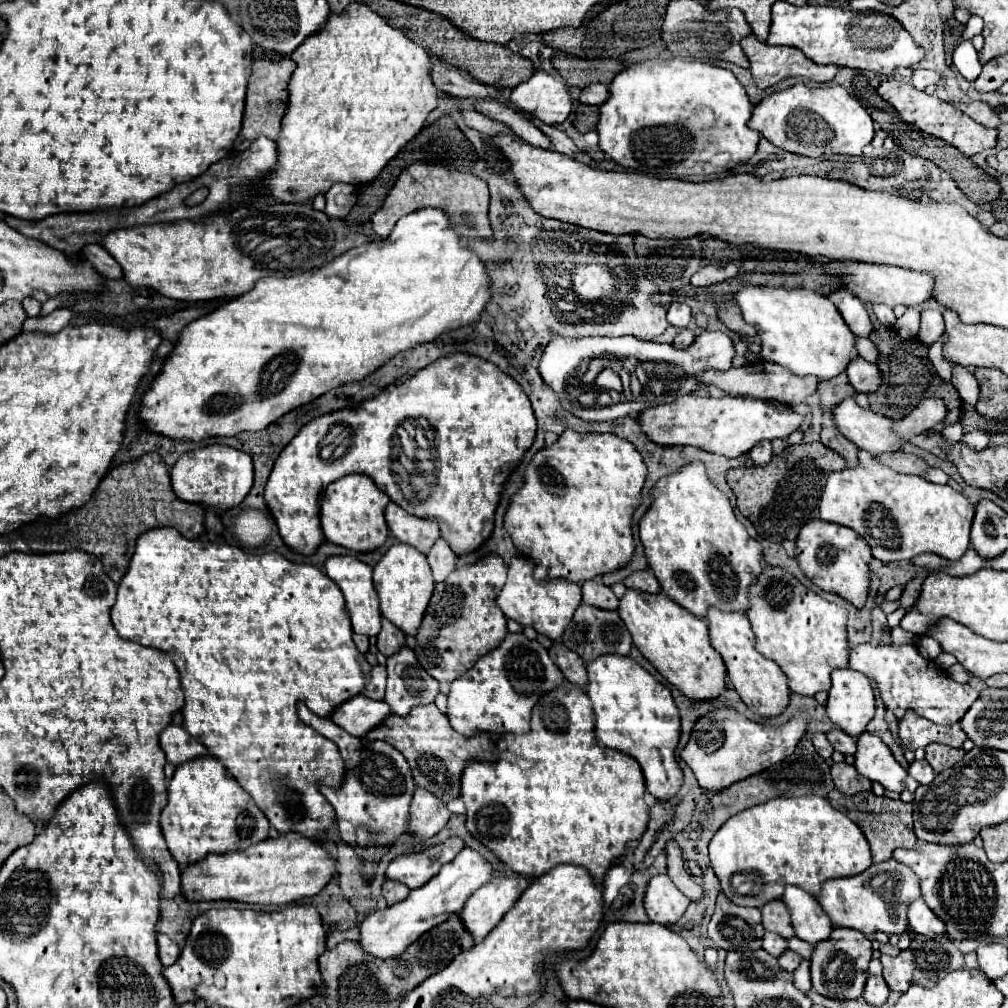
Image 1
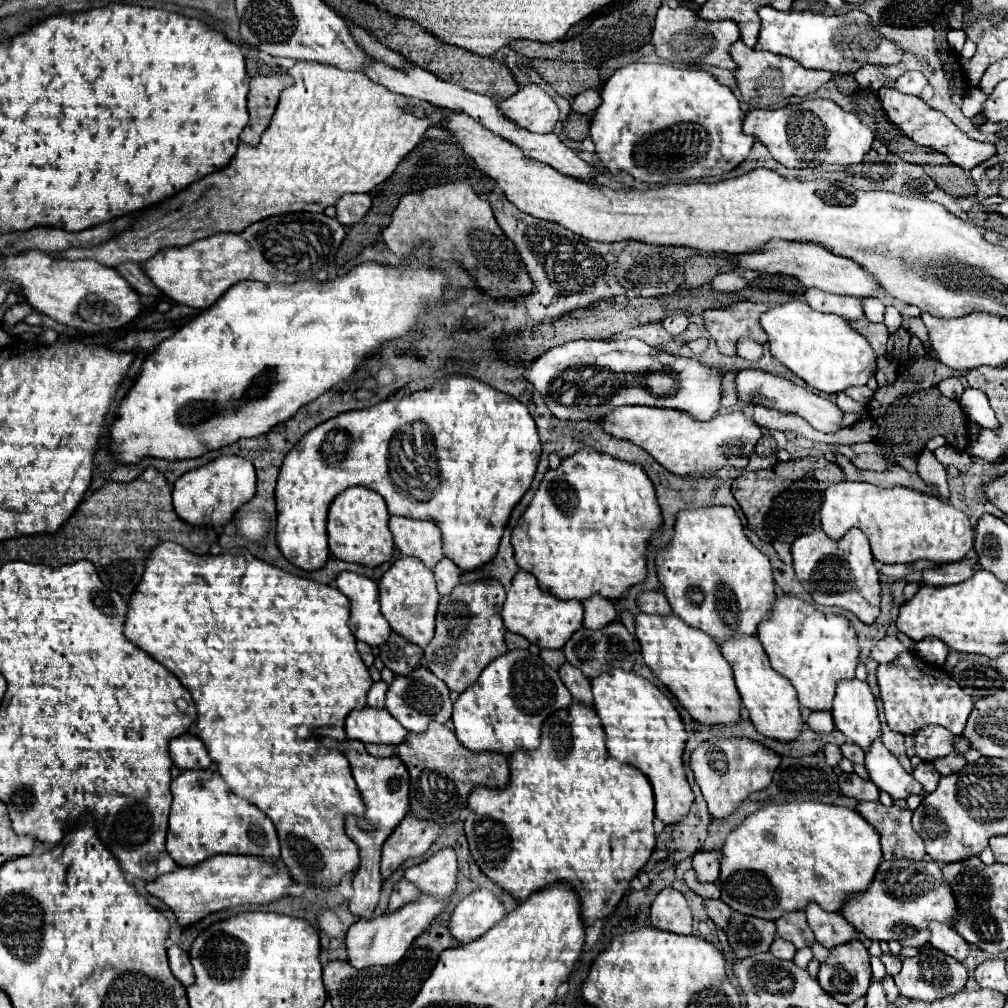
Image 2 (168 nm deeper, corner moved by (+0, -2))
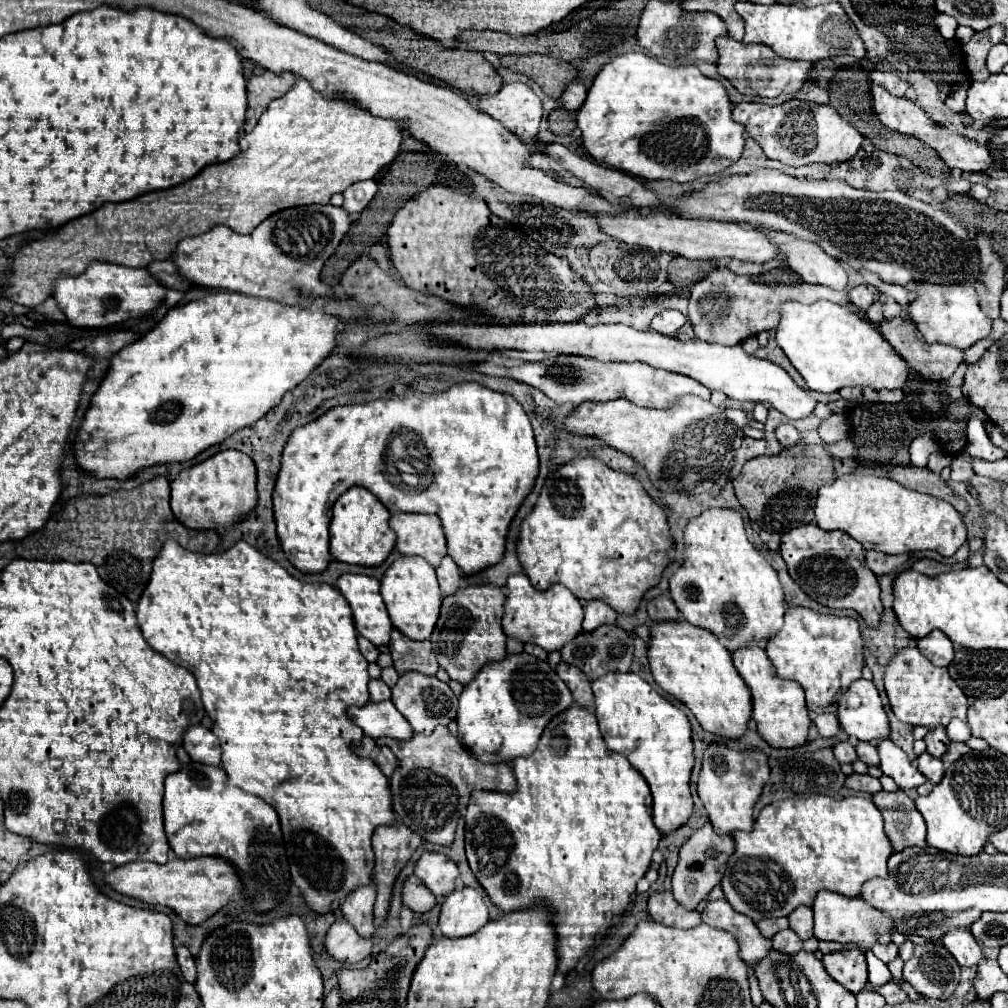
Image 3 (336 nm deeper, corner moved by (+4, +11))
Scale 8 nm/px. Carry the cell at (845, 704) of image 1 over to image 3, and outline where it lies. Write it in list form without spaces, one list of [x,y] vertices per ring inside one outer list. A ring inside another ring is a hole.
[[[868,679],[854,681],[838,701],[840,727],[858,741],[878,741],[888,737],[888,717],[882,709],[878,689]]]

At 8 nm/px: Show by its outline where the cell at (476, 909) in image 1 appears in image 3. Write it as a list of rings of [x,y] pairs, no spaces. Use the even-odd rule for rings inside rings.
[[[464,887],[446,897],[438,927],[446,937],[466,937],[488,923],[488,907],[474,887]]]

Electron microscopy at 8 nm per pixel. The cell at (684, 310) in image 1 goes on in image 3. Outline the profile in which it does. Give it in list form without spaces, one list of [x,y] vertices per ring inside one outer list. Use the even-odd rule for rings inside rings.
[[[664,309],[652,319],[652,329],[662,335],[674,335],[676,329],[680,329],[684,323],[686,323],[686,317],[680,311]]]

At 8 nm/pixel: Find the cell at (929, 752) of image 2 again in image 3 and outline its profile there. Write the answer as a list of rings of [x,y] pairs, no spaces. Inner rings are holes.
[[[934,727],[934,729],[930,729],[930,731],[926,733],[924,741],[926,741],[928,753],[930,753],[932,757],[942,757],[942,755],[946,753],[948,745],[950,745],[950,741],[948,741],[948,737],[946,737],[946,733],[944,733],[944,727]]]

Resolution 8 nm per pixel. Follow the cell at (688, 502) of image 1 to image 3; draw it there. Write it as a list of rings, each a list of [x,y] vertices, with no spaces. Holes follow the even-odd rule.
[[[714,507],[698,517],[692,517],[684,529],[684,559],[680,569],[670,577],[670,595],[682,613],[682,617],[698,627],[712,631],[720,643],[734,651],[734,647],[744,647],[750,641],[770,639],[778,627],[782,627],[784,617],[784,593],[772,565],[758,553],[758,549],[748,541],[742,515],[734,509]]]

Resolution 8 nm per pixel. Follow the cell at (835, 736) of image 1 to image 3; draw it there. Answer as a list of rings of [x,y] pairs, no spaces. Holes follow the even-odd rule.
[[[856,743],[856,753],[860,757],[860,761],[864,761],[866,765],[878,765],[878,751],[872,743]]]

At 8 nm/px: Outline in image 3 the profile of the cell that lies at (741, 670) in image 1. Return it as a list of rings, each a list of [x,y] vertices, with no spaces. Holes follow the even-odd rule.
[[[752,641],[742,649],[732,651],[732,661],[744,683],[752,693],[752,717],[758,725],[758,733],[772,747],[798,747],[808,741],[808,729],[812,725],[810,713],[804,701],[804,691],[794,681],[780,679],[770,663],[762,643]]]

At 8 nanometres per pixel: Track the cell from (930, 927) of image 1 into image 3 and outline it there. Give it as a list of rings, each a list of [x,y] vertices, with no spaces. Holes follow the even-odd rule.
[[[952,927],[950,931],[946,931],[946,935],[942,935],[942,943],[960,965],[978,965],[980,961],[984,961],[982,949],[968,929]]]

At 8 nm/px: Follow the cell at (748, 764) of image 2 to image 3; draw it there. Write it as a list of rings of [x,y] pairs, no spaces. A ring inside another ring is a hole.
[[[710,743],[704,751],[702,771],[698,777],[698,797],[704,803],[710,823],[714,825],[716,833],[730,831],[750,831],[752,829],[752,807],[762,793],[764,783],[768,781],[770,767],[768,757],[758,749],[744,749],[736,751],[730,749],[726,743]]]

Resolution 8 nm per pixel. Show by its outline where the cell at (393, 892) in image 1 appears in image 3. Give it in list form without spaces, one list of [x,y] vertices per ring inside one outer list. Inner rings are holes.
[[[410,875],[402,887],[402,903],[416,913],[426,913],[434,907],[436,897],[428,891],[428,887],[424,887],[424,883],[416,879],[416,875]]]

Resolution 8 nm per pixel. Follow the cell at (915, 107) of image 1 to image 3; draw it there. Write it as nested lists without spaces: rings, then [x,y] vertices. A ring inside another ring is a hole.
[[[882,85],[872,87],[872,105],[874,105],[874,111],[882,125],[886,125],[888,129],[894,129],[898,133],[912,135],[912,137],[924,141],[926,145],[930,145],[932,149],[938,151],[938,155],[946,161],[946,165],[950,169],[958,167],[962,171],[986,171],[988,167],[994,165],[986,145],[980,145],[978,141],[956,133],[952,127],[938,127],[938,123],[934,123],[934,119],[930,119],[930,115],[922,107],[918,107],[914,101],[910,101],[906,97],[896,97],[896,95],[888,93]]]

